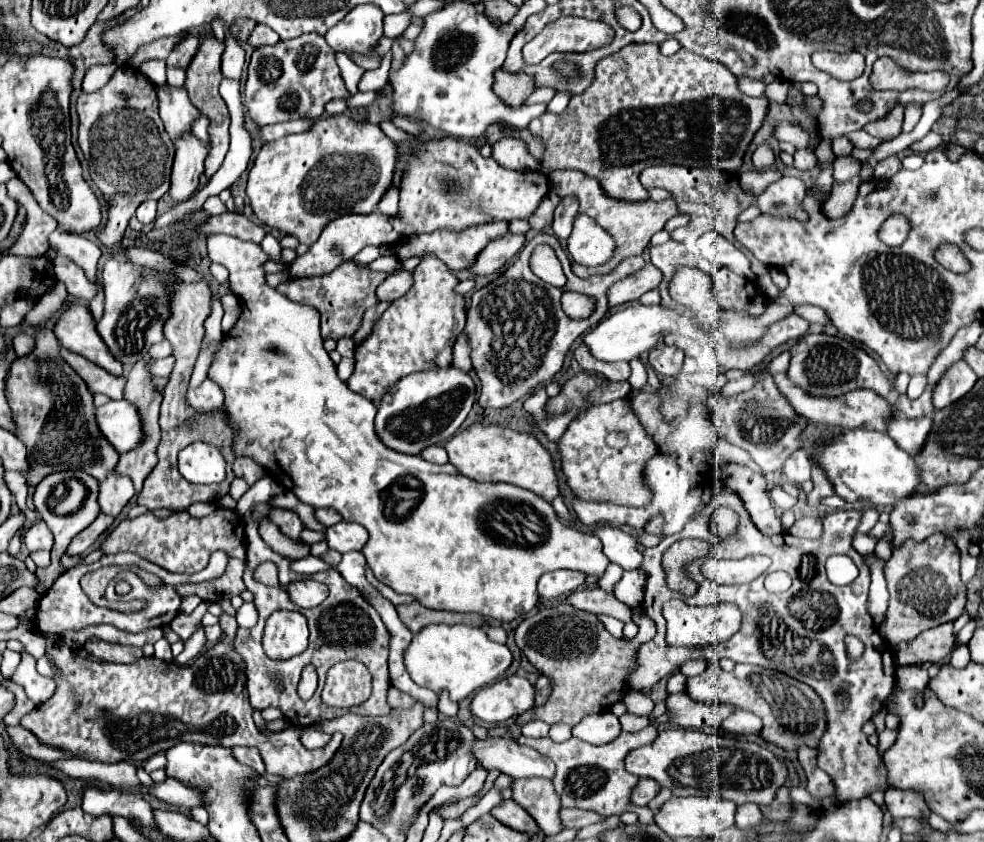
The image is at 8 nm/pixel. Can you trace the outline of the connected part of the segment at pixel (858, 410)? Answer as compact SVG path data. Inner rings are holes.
M775 373L775 383L799 415L807 417L809 421L821 423L821 425L839 425L843 429L865 427L865 429L875 429L875 431L885 433L887 415L893 411L893 407L883 397L873 393L871 389L855 389L855 391L849 391L841 397L827 399L827 397L811 397L811 393L803 393L803 389L799 389L799 385L791 385L791 379L787 377L787 373Z

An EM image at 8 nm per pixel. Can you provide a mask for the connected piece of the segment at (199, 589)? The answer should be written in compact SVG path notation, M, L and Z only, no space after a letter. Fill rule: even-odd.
M229 559L227 571L219 577L219 579L211 579L207 583L187 583L187 585L177 585L175 589L179 589L181 597L187 595L197 595L203 601L215 601L215 599L231 599L235 595L241 595L245 591L243 585L243 567L245 561L241 559Z

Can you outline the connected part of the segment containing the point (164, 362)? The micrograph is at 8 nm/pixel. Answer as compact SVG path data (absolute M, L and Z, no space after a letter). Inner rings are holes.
M173 357L151 361L151 375L153 375L153 377L169 377L169 373L171 373L171 369L173 369L173 363L175 363Z

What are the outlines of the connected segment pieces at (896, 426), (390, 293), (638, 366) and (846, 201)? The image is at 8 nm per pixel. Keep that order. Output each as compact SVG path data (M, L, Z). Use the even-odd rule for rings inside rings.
M895 411L895 421L891 421L891 429L887 429L887 435L907 453L917 455L919 449L925 443L925 437L931 429L931 417L903 417Z
M399 271L389 275L379 287L377 287L377 297L379 301L395 301L399 297L403 297L407 291L411 289L411 273L407 271Z
M637 358L630 361L631 375L628 379L632 390L640 391L645 386L648 375L642 361Z
M859 175L847 179L847 181L835 182L829 199L823 203L823 213L827 217L841 217L841 215L845 215L855 203L857 189L859 189L861 183L863 183L863 179Z

